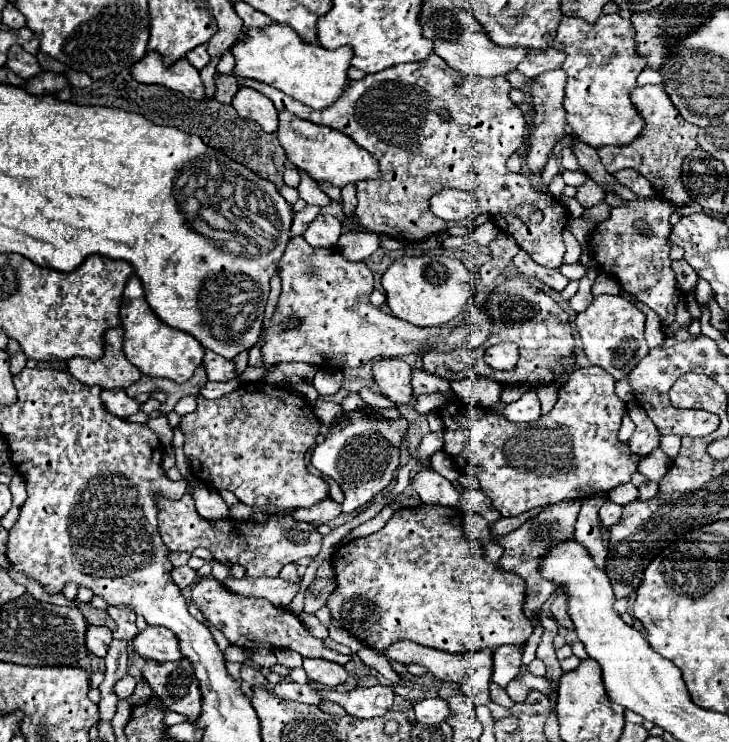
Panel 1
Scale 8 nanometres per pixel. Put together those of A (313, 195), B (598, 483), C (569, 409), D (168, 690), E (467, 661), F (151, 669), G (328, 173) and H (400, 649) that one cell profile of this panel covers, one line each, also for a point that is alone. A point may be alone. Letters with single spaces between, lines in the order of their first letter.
A
B C
D F
E H
G

